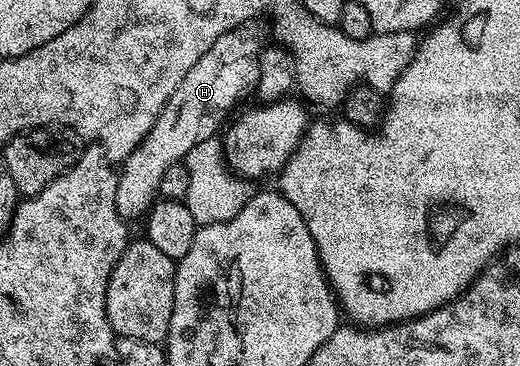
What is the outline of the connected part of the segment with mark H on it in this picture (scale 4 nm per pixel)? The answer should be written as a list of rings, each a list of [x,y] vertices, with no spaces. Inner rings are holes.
[[[258,22],[242,24],[236,30],[230,30],[228,34],[216,38],[216,42],[212,42],[211,48],[196,61],[196,66],[192,66],[192,70],[188,70],[188,74],[184,74],[180,86],[176,86],[176,90],[172,90],[172,98],[168,98],[164,110],[160,110],[152,130],[148,130],[148,134],[142,139],[140,146],[136,146],[136,150],[132,150],[128,159],[122,161],[118,172],[116,206],[119,214],[127,221],[133,222],[137,216],[138,219],[145,217],[146,213],[154,207],[159,199],[160,177],[164,174],[164,170],[168,170],[168,166],[183,163],[190,155],[190,151],[196,146],[200,146],[200,142],[215,139],[223,131],[227,121],[231,119],[232,113],[239,107],[237,104],[257,93],[260,82],[258,58],[262,55],[264,47],[260,25],[261,23]]]

